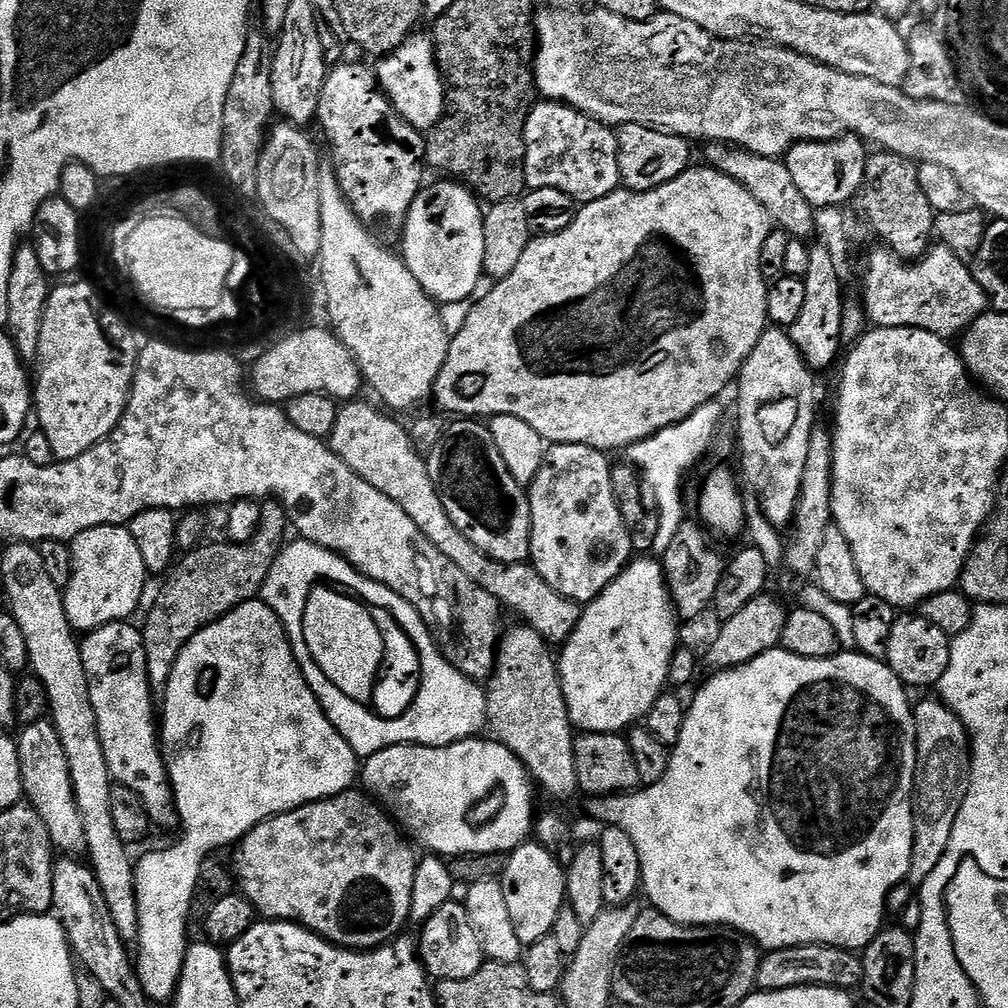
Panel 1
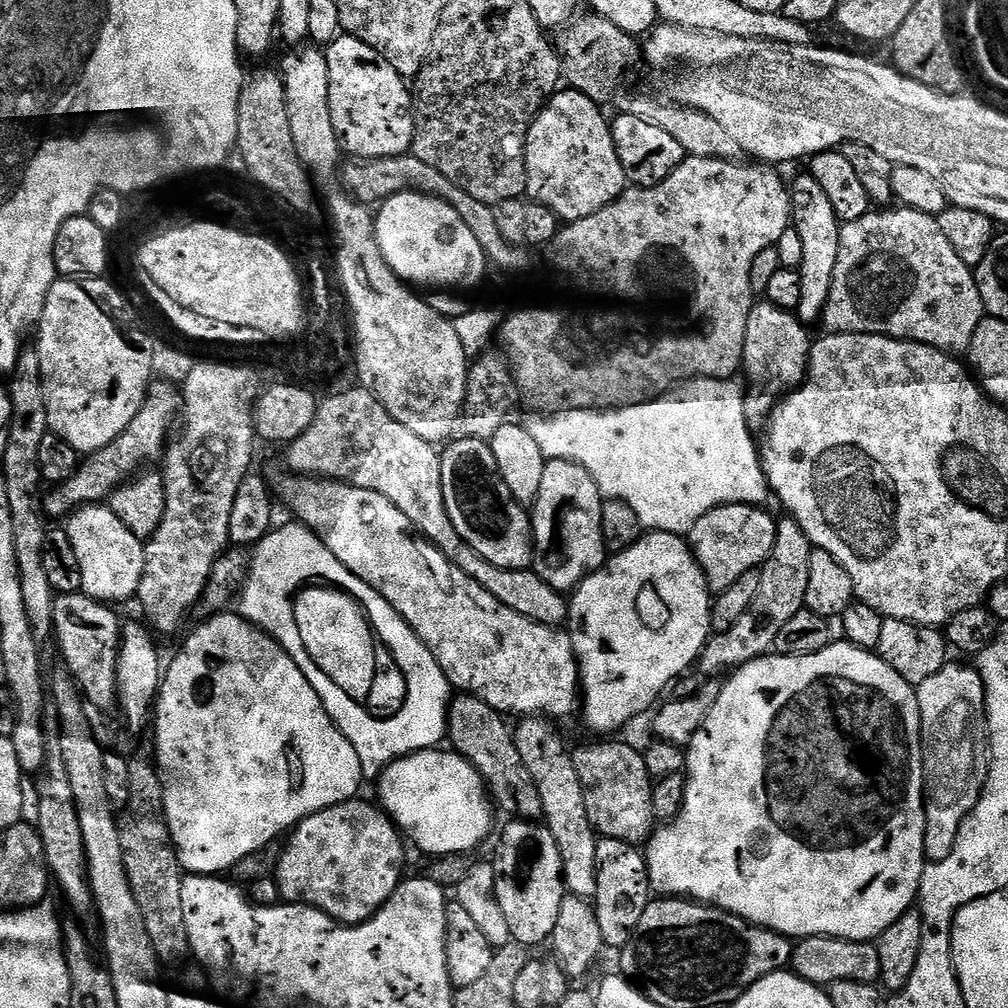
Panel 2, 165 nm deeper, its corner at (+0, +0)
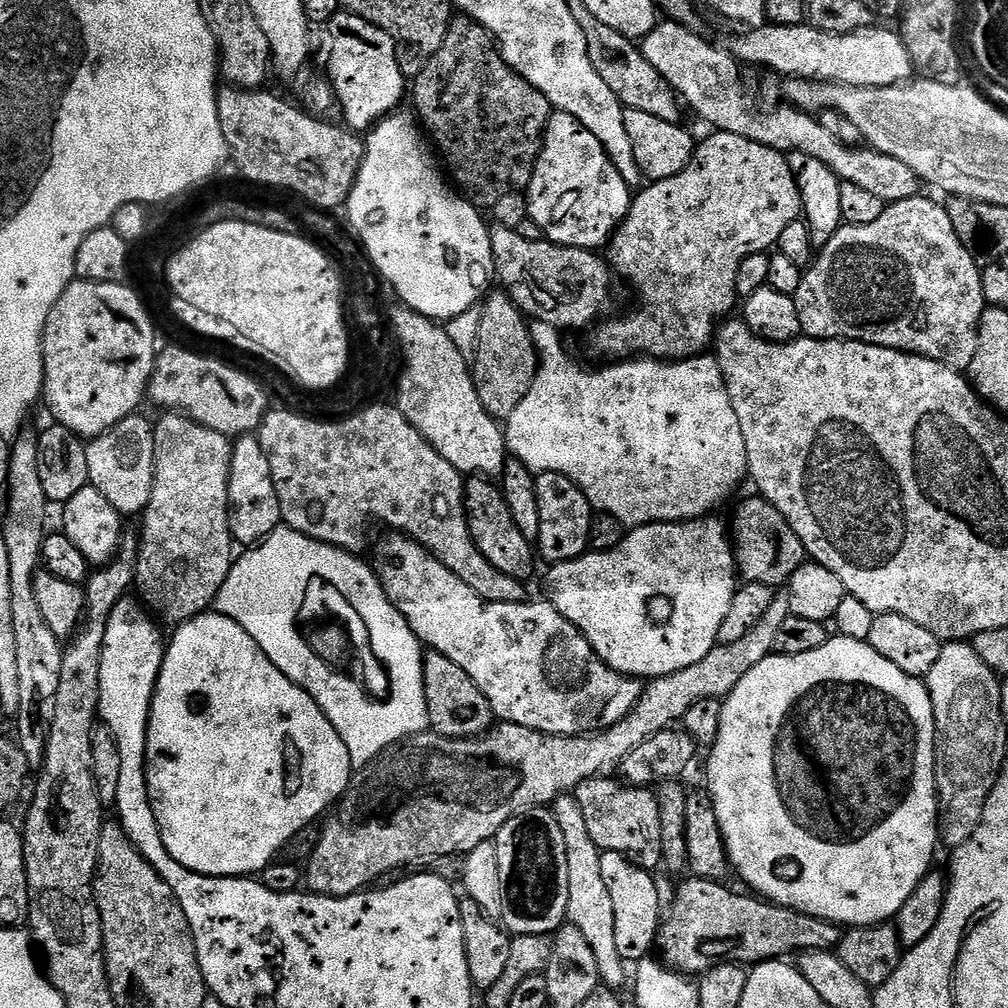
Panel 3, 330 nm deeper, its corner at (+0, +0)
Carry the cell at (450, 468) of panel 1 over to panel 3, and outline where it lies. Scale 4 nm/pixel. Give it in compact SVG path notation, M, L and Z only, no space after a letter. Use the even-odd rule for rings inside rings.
M472 478L465 483L464 513L470 526L470 534L484 557L498 566L502 574L510 574L510 578L528 582L536 572L536 564L538 565L533 541L522 538L522 530L514 526L514 518L510 514L510 506L506 506L506 498L491 479Z

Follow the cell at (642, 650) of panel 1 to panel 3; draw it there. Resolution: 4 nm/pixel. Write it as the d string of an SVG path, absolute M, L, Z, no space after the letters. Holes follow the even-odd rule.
M701 518L698 520L682 520L679 524L644 524L641 528L633 528L625 535L624 540L614 550L605 552L587 551L577 560L567 560L561 564L551 565L547 570L548 577L544 584L548 587L547 603L552 604L571 624L579 630L590 642L590 646L610 666L621 676L631 676L633 678L655 678L674 674L678 670L686 670L686 666L694 666L694 662L706 658L710 650L715 648L718 638L718 626L722 626L722 618L726 618L726 613L730 610L730 602L734 598L738 587L738 573L736 571L736 554L732 551L732 541L729 529L716 518Z

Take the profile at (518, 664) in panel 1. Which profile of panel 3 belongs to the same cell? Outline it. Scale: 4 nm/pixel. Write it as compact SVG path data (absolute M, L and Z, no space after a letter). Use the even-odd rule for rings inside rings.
M565 794L553 800L550 810L562 829L562 838L566 841L566 870L570 881L570 902L568 903L567 923L581 932L586 938L590 950L594 950L594 962L598 962L598 974L601 985L605 988L620 990L624 983L629 983L630 972L626 962L618 954L614 939L614 905L610 903L610 894L606 891L606 882L602 879L601 850L594 846L590 838L590 829L586 827L586 818L578 807L575 795Z

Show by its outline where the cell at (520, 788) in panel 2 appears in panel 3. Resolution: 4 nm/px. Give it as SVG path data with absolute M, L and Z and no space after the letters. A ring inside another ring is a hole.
M428 650L424 652L424 689L426 690L426 710L428 711L428 728L446 738L479 736L493 727L494 717L486 694L474 686L474 678L462 670L446 654Z

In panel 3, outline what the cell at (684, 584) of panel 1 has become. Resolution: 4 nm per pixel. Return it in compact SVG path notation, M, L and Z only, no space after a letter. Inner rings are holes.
M752 494L736 508L730 520L730 539L732 551L736 554L736 571L745 584L762 582L773 586L787 585L788 580L806 562L802 538L790 530L790 522L778 514L770 501L759 494Z

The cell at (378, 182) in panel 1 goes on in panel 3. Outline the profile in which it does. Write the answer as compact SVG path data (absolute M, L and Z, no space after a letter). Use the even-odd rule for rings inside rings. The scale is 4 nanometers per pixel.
M340 11L332 19L330 25L332 31L332 53L328 56L327 79L332 85L335 103L338 105L338 112L344 115L343 123L349 132L353 134L364 134L373 126L380 123L386 116L401 107L400 99L406 96L406 77L400 69L400 63L396 57L396 43L378 26L358 18L352 12Z

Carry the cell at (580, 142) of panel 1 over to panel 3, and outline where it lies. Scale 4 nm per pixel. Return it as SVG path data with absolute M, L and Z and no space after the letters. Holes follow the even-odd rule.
M553 111L544 132L544 145L526 189L528 215L544 231L544 239L564 248L600 250L607 245L628 216L634 199L622 174L610 162L608 152L574 118L565 112Z

